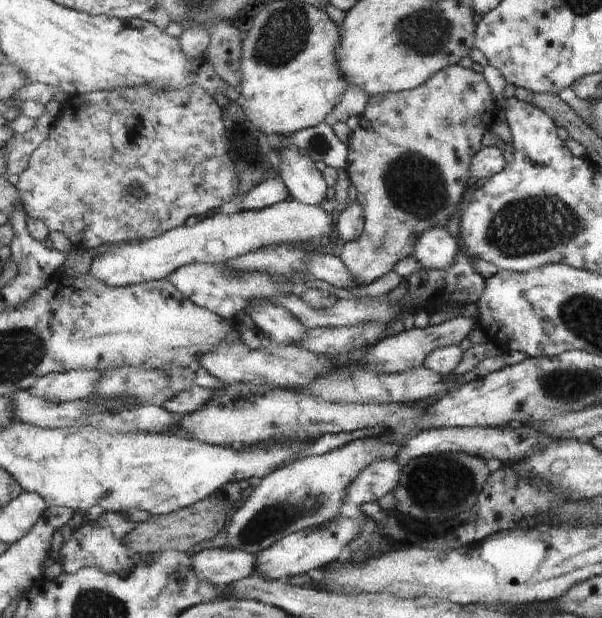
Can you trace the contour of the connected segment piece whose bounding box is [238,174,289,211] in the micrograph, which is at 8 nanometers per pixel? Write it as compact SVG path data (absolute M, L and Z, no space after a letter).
M270 174L270 177L259 186L251 189L242 196L239 202L240 211L258 211L286 201L289 193L284 182L278 174Z

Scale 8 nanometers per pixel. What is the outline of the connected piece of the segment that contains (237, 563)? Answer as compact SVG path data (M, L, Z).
M232 548L204 549L192 554L190 568L202 581L223 587L257 572L256 555Z

